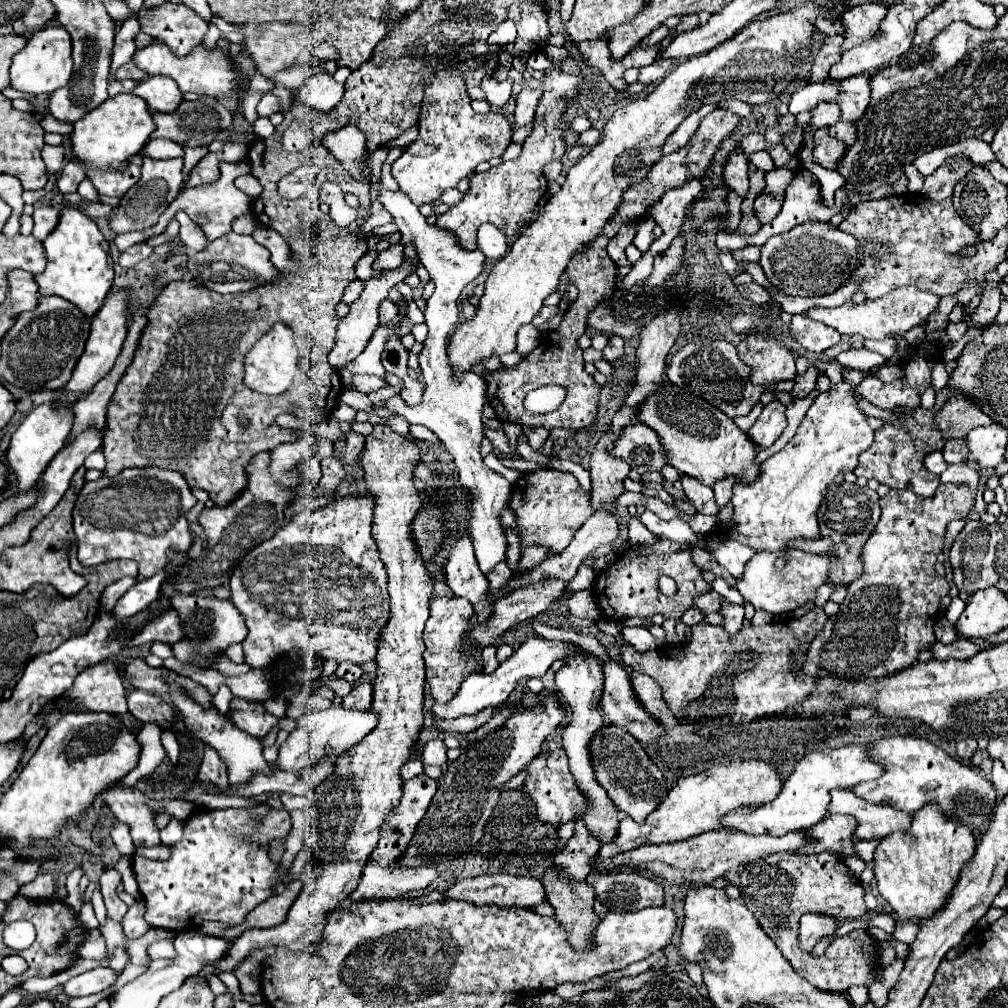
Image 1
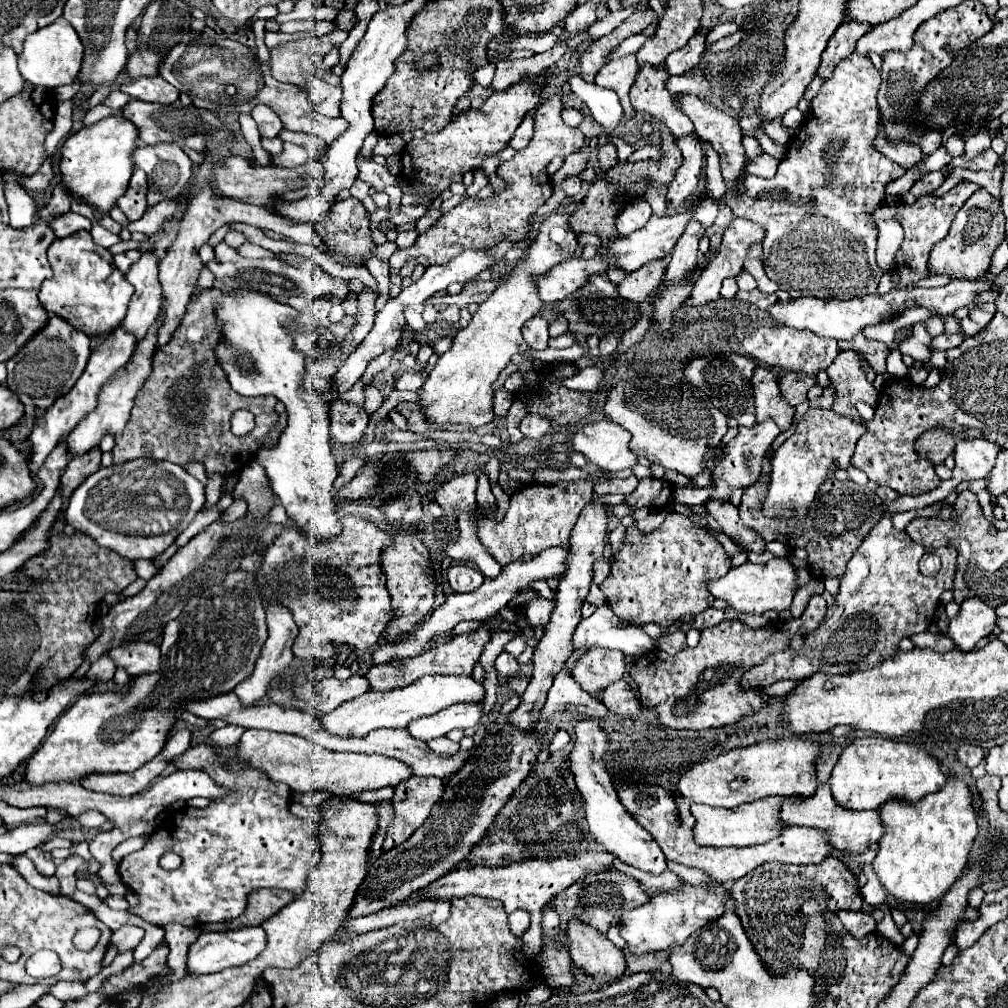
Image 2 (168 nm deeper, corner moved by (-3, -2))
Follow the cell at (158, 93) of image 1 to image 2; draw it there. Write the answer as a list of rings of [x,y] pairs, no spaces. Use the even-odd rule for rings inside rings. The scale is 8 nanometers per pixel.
[[[149,76],[149,78],[137,78],[131,82],[125,82],[121,86],[125,94],[129,94],[135,100],[145,102],[159,102],[159,104],[171,104],[179,98],[179,90],[171,86],[161,76]]]

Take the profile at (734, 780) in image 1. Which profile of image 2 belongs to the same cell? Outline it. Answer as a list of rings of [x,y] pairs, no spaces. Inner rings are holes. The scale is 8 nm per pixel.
[[[781,738],[781,740],[761,740],[747,748],[735,748],[729,754],[721,754],[713,760],[705,760],[695,764],[689,772],[681,776],[677,789],[673,793],[679,818],[685,828],[693,828],[693,816],[689,812],[691,804],[707,804],[707,806],[725,806],[735,808],[743,802],[753,802],[765,798],[767,794],[775,796],[809,796],[817,788],[815,762],[821,754],[821,742],[803,740],[803,738]],[[743,776],[745,782],[739,790],[731,788],[731,782]]]

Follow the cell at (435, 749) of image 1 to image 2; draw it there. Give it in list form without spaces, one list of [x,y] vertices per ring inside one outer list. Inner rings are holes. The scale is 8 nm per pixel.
[[[437,738],[437,740],[429,740],[427,742],[429,748],[433,748],[435,752],[445,752],[445,754],[451,754],[451,752],[457,752],[459,750],[459,744],[451,744],[447,738]]]

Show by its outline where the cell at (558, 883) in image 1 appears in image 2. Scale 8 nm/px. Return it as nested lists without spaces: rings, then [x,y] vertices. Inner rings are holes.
[[[573,920],[569,922],[569,940],[571,960],[587,976],[597,978],[607,986],[625,974],[627,964],[623,952],[597,930],[589,930],[583,922]]]

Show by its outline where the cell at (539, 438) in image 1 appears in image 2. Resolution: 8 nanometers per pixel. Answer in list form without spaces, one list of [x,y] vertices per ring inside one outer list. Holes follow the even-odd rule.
[[[527,414],[521,422],[519,422],[519,430],[527,436],[527,438],[543,438],[549,430],[551,430],[551,422],[543,416],[537,414]]]

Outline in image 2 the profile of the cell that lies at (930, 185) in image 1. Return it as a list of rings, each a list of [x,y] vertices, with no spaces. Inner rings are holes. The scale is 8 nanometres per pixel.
[[[983,124],[973,136],[969,136],[969,140],[965,144],[965,158],[973,158],[973,156],[977,156],[979,152],[983,152],[989,146],[991,146],[989,128],[987,128],[987,124]]]

